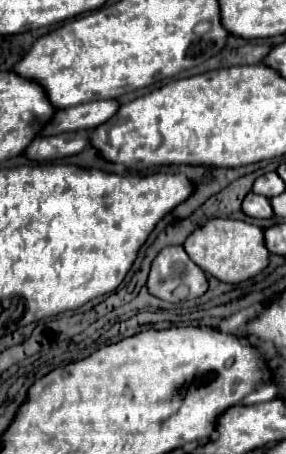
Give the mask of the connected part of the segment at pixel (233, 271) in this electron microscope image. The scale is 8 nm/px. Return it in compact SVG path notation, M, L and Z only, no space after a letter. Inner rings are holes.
M213 218L195 232L189 234L185 240L185 250L189 258L211 276L219 278L227 284L243 282L255 274L259 274L269 264L269 250L263 242L263 230L247 224L243 220L231 220L231 218Z

